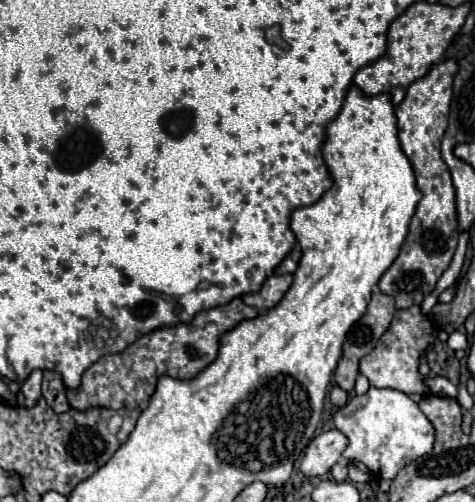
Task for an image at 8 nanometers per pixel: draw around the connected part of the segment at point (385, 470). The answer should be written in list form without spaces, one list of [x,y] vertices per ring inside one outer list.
[[[371,387],[365,395],[355,395],[345,407],[337,409],[333,423],[349,439],[343,459],[361,461],[377,479],[395,479],[403,467],[427,455],[435,441],[435,429],[419,411],[417,403],[409,395],[393,389]]]

